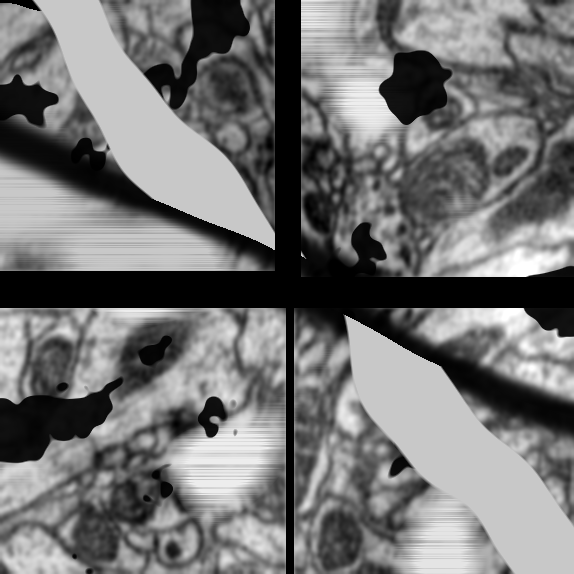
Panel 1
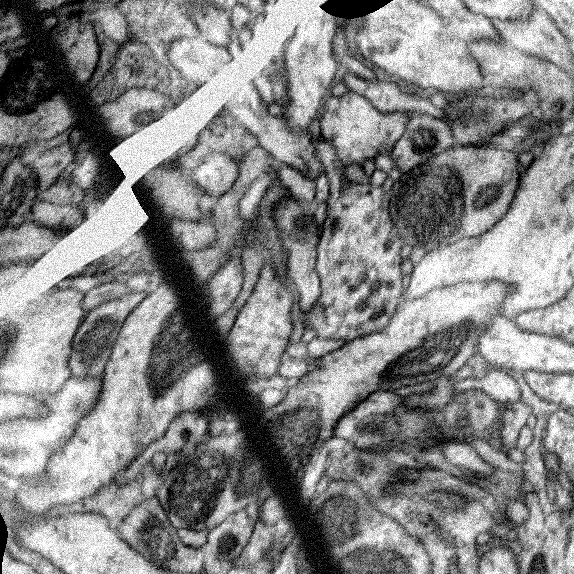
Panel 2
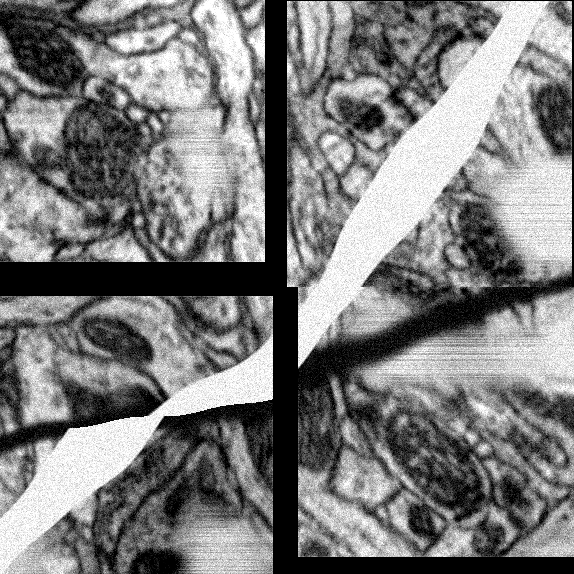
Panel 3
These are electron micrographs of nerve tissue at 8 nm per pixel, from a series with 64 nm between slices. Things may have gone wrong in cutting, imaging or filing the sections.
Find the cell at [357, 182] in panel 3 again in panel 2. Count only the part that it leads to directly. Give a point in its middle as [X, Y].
[186, 237]

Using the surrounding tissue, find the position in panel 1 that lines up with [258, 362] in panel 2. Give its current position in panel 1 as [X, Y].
[275, 326]

